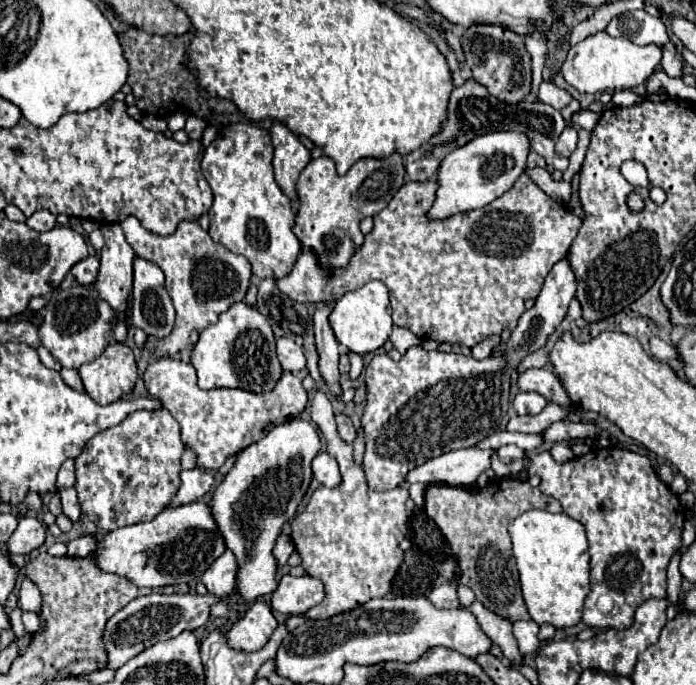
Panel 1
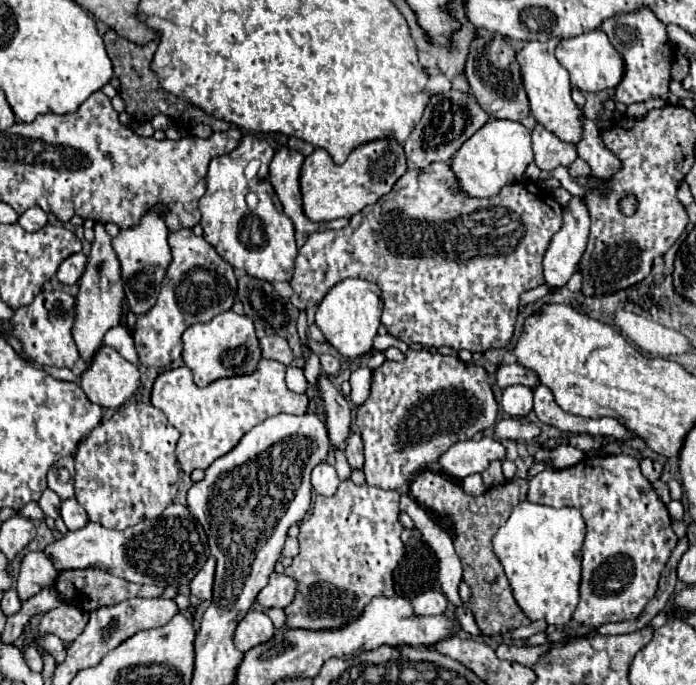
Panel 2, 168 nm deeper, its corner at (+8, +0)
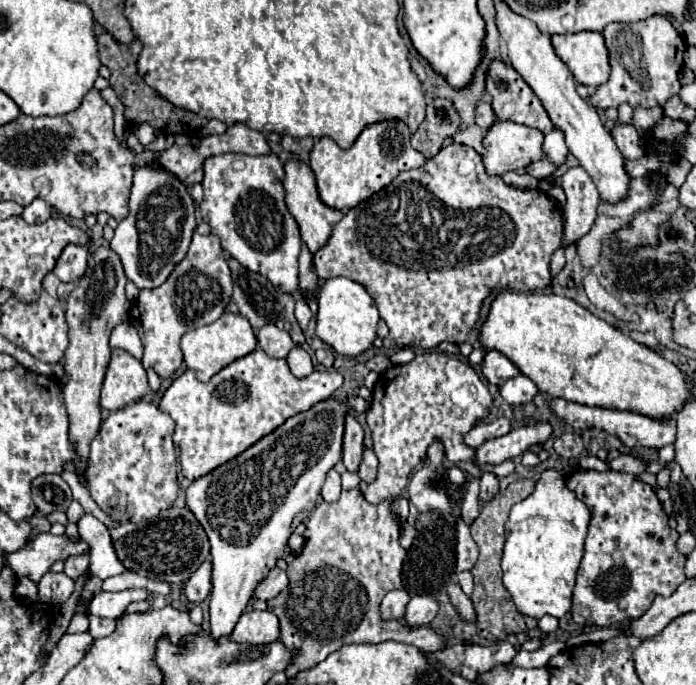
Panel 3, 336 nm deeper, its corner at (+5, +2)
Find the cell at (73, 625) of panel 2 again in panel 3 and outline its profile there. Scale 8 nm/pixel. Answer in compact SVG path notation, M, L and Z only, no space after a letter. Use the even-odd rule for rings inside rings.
M88 614L88 618L90 618L90 634L92 634L94 638L104 638L104 636L112 634L114 628L116 628L116 622L114 622L114 620L96 618L96 616L92 616L92 614Z

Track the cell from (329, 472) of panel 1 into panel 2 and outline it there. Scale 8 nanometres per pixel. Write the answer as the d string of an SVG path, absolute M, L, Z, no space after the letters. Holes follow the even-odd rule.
M321 462L313 468L311 472L311 482L313 482L313 490L321 496L333 496L337 492L337 486L339 486L339 478L337 478L337 472L331 464L327 462Z

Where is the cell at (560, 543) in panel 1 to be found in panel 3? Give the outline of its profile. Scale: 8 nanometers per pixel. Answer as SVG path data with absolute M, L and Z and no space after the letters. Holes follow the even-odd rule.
M550 468L540 474L534 492L514 504L506 522L506 544L502 556L504 586L516 610L530 618L544 614L562 618L572 606L576 572L584 554L584 540L590 524L588 506L566 486L564 472Z

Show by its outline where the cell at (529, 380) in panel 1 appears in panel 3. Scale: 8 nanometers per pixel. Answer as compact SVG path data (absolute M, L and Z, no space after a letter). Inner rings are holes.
M488 350L484 354L484 362L482 362L482 374L484 378L494 384L500 386L504 384L508 378L514 378L520 374L520 370L498 350Z

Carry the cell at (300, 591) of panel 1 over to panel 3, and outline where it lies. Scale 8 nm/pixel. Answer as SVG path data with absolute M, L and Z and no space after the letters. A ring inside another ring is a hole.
M272 568L272 570L268 572L268 576L260 582L260 586L256 586L254 596L260 598L260 600L270 600L270 598L274 598L276 594L280 594L286 586L288 586L286 572L280 570L280 568Z

